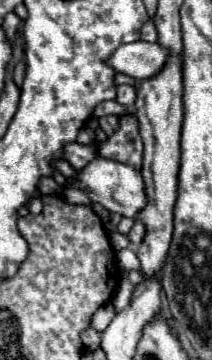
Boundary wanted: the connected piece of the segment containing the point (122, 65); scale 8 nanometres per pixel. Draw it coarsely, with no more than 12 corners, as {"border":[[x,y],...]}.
{"border":[[158,43],[118,47],[106,63],[136,81],[166,63]]}

